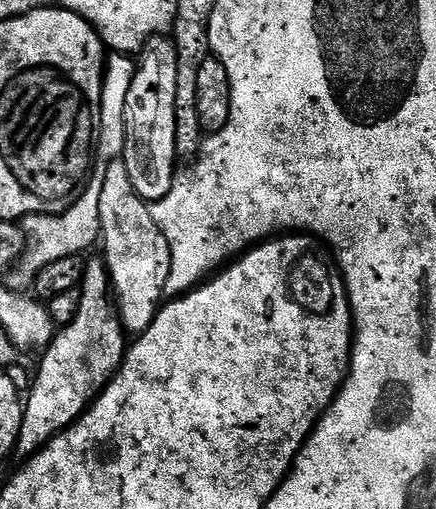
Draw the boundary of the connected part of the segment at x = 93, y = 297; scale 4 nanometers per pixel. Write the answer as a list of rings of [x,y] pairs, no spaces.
[[[91,258],[87,262],[82,285],[77,292],[80,307],[76,309],[76,317],[72,317],[69,325],[61,328],[49,347],[41,352],[42,360],[38,363],[30,396],[25,396],[16,448],[22,457],[36,454],[60,432],[72,426],[102,394],[126,358],[128,335],[112,298],[110,274],[101,258]]]

